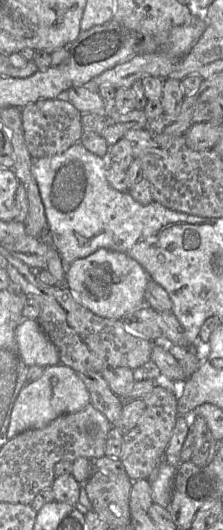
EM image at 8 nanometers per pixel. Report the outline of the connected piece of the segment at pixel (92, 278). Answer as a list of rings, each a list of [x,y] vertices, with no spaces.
[[[100,248],[68,265],[64,284],[78,301],[94,314],[122,320],[127,313],[144,305],[144,294],[149,280],[144,268],[127,254]]]

